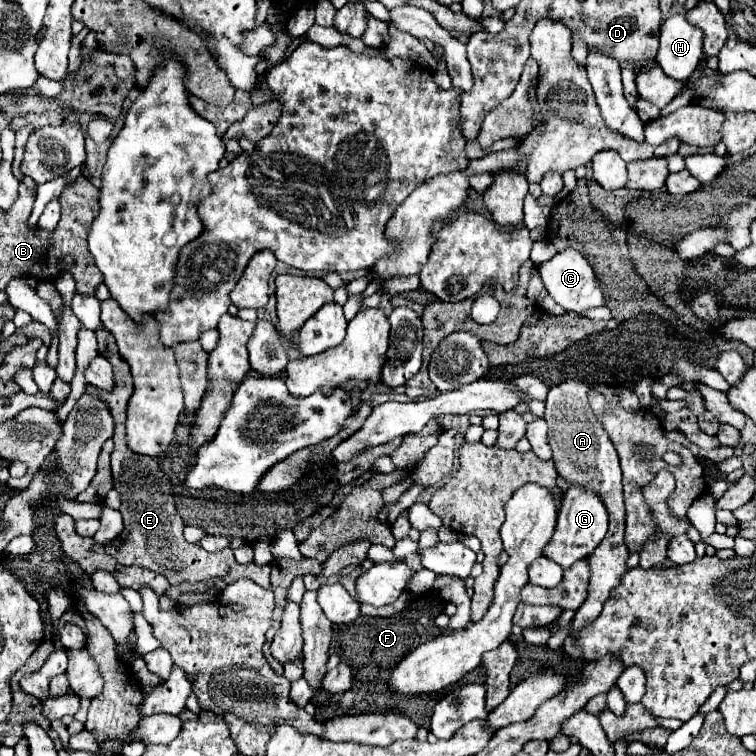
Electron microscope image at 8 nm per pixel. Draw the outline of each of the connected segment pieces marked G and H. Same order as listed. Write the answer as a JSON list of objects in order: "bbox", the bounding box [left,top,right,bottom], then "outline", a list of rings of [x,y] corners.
[{"bbox":[542,486,608,570],"outline":[[[570,486],[564,492],[564,502],[558,512],[558,522],[556,522],[552,540],[548,546],[544,546],[542,554],[566,570],[574,562],[590,556],[606,536],[606,530],[608,530],[608,512],[600,494],[594,494],[582,486]]]},{"bbox":[656,14,702,80],"outline":[[[674,14],[662,24],[656,64],[674,80],[688,80],[702,58],[702,32],[696,32],[684,14]]]}]

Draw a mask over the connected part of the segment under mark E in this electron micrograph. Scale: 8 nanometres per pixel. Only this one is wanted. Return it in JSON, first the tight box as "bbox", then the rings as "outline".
{"bbox":[84,328,271,589],"outline":[[[100,328],[96,332],[98,336],[98,352],[113,365],[114,378],[116,378],[116,386],[114,392],[104,392],[100,388],[94,386],[86,386],[84,392],[98,396],[100,400],[104,400],[112,412],[114,418],[114,452],[112,452],[112,476],[114,476],[114,488],[122,494],[122,516],[124,516],[124,530],[122,534],[106,544],[106,552],[118,560],[118,564],[124,566],[138,566],[138,568],[148,568],[156,574],[162,574],[168,578],[170,584],[182,584],[182,582],[200,582],[200,580],[212,580],[212,578],[220,578],[226,584],[232,584],[240,578],[250,578],[252,582],[260,584],[262,588],[271,589],[270,581],[270,564],[256,566],[254,562],[242,566],[234,560],[234,554],[230,548],[210,554],[206,550],[202,550],[200,546],[194,546],[190,542],[184,540],[182,530],[184,530],[184,522],[180,520],[176,506],[174,506],[174,494],[172,494],[172,484],[168,482],[166,476],[162,476],[162,470],[158,468],[158,464],[154,462],[154,458],[150,456],[140,456],[134,454],[128,444],[126,444],[126,428],[124,428],[124,420],[126,420],[126,408],[128,408],[128,400],[134,392],[132,386],[132,374],[130,374],[130,366],[128,362],[120,356],[118,348],[116,348],[116,340],[114,336]]]}

